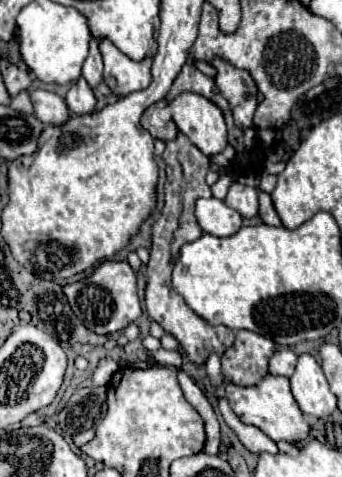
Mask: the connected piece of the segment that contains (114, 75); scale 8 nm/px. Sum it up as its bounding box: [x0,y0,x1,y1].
[99,40,151,96]

